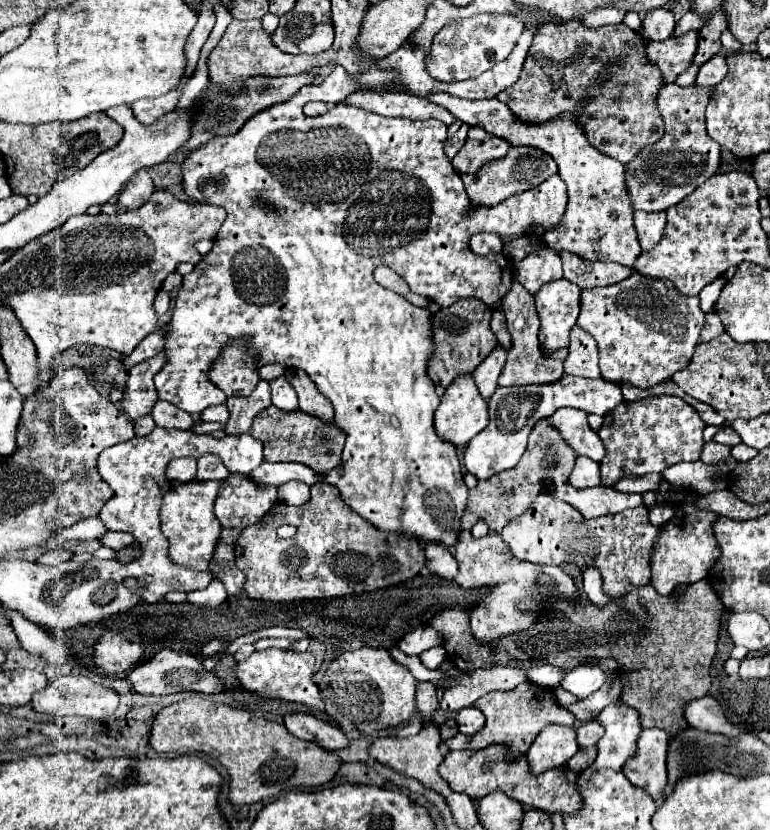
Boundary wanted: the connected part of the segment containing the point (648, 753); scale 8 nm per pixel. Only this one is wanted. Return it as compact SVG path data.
M642 729L636 741L636 753L624 763L624 775L632 785L646 789L656 801L666 787L666 749L668 733L660 729Z

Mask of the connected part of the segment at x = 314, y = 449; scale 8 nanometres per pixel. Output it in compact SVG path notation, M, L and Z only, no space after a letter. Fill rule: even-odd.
M274 405L264 409L254 419L250 435L264 443L264 461L270 461L270 463L296 461L296 463L312 467L318 473L330 471L340 465L340 455L342 455L342 447L346 439L344 431L340 433L340 429L336 429L334 423L324 423L302 411L284 413L282 409L276 409Z

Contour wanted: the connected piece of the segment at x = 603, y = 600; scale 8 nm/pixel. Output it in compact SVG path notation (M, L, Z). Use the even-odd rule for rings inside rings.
M586 567L584 569L584 591L586 591L586 595L588 595L588 599L596 605L596 607L604 607L606 603L610 603L610 599L608 599L608 595L604 595L602 593L602 577L600 577L600 573L596 571L596 569L592 569L592 567Z

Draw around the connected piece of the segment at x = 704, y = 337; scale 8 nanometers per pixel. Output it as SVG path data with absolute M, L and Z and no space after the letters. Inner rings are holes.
M710 311L706 315L706 321L704 321L704 327L702 327L702 335L700 335L700 341L710 341L714 337L718 337L720 333L724 333L724 325L718 317L716 311Z

